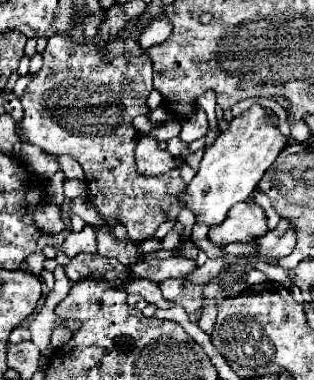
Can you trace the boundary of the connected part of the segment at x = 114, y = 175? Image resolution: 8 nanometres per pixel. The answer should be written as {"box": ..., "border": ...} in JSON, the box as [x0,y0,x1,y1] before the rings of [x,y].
{"box":[17,35,185,265],"border":[[[53,35],[49,37],[49,43],[43,51],[43,63],[53,63],[53,69],[41,69],[39,73],[35,73],[29,87],[23,91],[21,103],[25,115],[17,123],[19,137],[21,141],[37,145],[51,155],[69,155],[83,165],[85,179],[91,183],[91,187],[87,187],[87,199],[99,209],[99,215],[107,219],[109,225],[121,223],[129,231],[129,241],[119,241],[97,229],[97,253],[105,257],[115,257],[125,265],[137,263],[137,257],[141,255],[137,243],[153,237],[161,223],[177,219],[181,209],[181,203],[177,203],[177,195],[185,189],[179,169],[172,169],[155,177],[143,177],[141,173],[137,173],[135,167],[137,135],[131,127],[131,119],[135,115],[149,113],[147,97],[153,89],[151,59],[147,55],[121,55],[113,57],[109,63],[103,63],[97,43],[87,41],[79,45],[63,35]]]}

